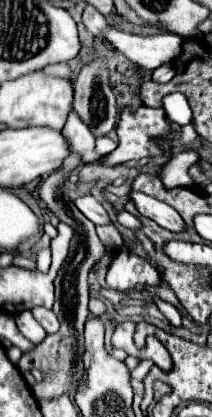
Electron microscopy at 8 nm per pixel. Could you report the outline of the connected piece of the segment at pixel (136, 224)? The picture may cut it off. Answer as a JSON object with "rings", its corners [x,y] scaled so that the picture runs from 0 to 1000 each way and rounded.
{"rings":[[[566,506],[566,511],[557,511],[557,530],[566,530],[585,544],[613,544],[613,549],[660,549],[660,544],[670,544],[670,530],[660,530],[642,516],[604,511],[604,506]]]}

